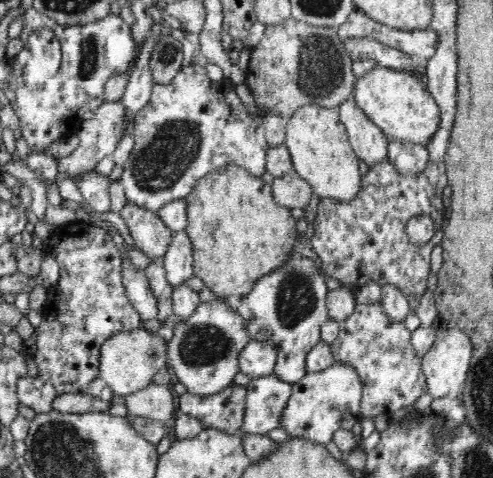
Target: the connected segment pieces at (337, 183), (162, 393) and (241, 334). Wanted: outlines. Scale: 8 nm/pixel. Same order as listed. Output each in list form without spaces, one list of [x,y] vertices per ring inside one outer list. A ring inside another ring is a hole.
[[[312,103],[297,108],[287,121],[284,144],[290,152],[293,170],[310,183],[312,194],[320,200],[335,198],[348,202],[361,189],[359,158],[352,149],[344,123],[340,122],[337,107]]]
[[[150,383],[146,388],[126,396],[124,405],[127,415],[146,416],[166,422],[176,412],[176,399],[171,385]]]
[[[222,300],[201,302],[188,319],[174,321],[172,328],[173,336],[167,342],[167,362],[174,368],[178,382],[186,386],[187,392],[197,395],[211,395],[234,384],[234,376],[239,371],[238,353],[251,339],[249,332],[245,329],[245,320],[234,309],[234,305],[227,306]]]

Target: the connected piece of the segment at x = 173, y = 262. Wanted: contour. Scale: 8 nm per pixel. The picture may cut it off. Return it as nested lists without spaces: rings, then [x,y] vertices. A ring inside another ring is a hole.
[[[185,231],[173,232],[171,245],[161,261],[168,283],[176,288],[193,276],[193,248]]]

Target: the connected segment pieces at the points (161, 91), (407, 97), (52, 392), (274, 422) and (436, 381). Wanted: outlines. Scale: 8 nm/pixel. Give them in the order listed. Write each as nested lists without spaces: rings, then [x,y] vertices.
[[[193,64],[182,66],[168,86],[153,85],[148,104],[134,116],[131,126],[134,149],[123,164],[120,182],[124,186],[129,204],[138,205],[149,212],[157,212],[168,202],[185,199],[197,179],[212,171],[220,171],[228,163],[243,166],[256,177],[264,174],[269,145],[265,136],[263,114],[248,113],[234,88],[230,79],[212,82],[205,68]]]
[[[375,67],[358,77],[353,98],[372,122],[383,130],[388,141],[407,141],[428,145],[440,126],[440,105],[432,97],[427,84],[410,73],[386,67]]]
[[[74,221],[74,224],[67,223],[65,225],[60,225],[55,229],[51,235],[49,246],[47,247],[47,252],[52,254],[55,261],[59,264],[59,277],[58,284],[56,284],[52,289],[49,297],[50,303],[48,307],[44,310],[44,322],[36,328],[36,346],[37,353],[33,356],[39,373],[36,377],[30,377],[26,374],[24,377],[20,378],[17,382],[17,397],[19,402],[33,408],[36,413],[47,413],[52,411],[52,402],[54,398],[59,394],[64,394],[68,392],[72,393],[82,393],[86,392],[88,385],[94,378],[98,377],[99,374],[99,358],[100,358],[100,348],[114,333],[121,333],[124,331],[131,331],[132,329],[137,329],[141,324],[141,318],[138,311],[132,306],[132,303],[127,297],[125,287],[123,286],[123,262],[122,256],[120,256],[120,250],[116,247],[116,243],[110,231],[106,228],[100,228],[98,226],[92,226],[92,224],[86,224],[86,222]]]
[[[276,373],[267,374],[263,377],[251,378],[245,387],[247,390],[245,398],[245,413],[243,425],[239,434],[250,433],[253,435],[267,435],[270,430],[280,428],[279,422],[282,410],[285,409],[290,393],[292,383],[284,381]]]
[[[438,328],[434,344],[423,356],[421,367],[428,385],[428,393],[433,398],[454,396],[460,392],[466,382],[472,358],[472,341],[461,329]]]

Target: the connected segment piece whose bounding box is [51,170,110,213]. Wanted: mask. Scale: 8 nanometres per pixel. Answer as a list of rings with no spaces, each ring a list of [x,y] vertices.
[[[93,170],[76,174],[76,176],[67,176],[58,171],[56,180],[52,180],[51,184],[57,186],[57,183],[65,178],[72,178],[77,190],[81,192],[81,196],[92,210],[101,213],[110,212],[109,178],[107,176],[96,174]]]

